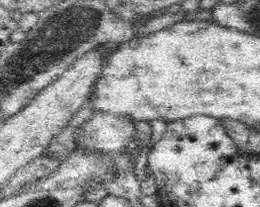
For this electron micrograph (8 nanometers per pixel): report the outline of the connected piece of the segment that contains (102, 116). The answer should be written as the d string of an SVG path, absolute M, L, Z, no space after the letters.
M93 112L91 118L80 128L85 144L99 150L120 152L137 136L136 119L110 112Z

